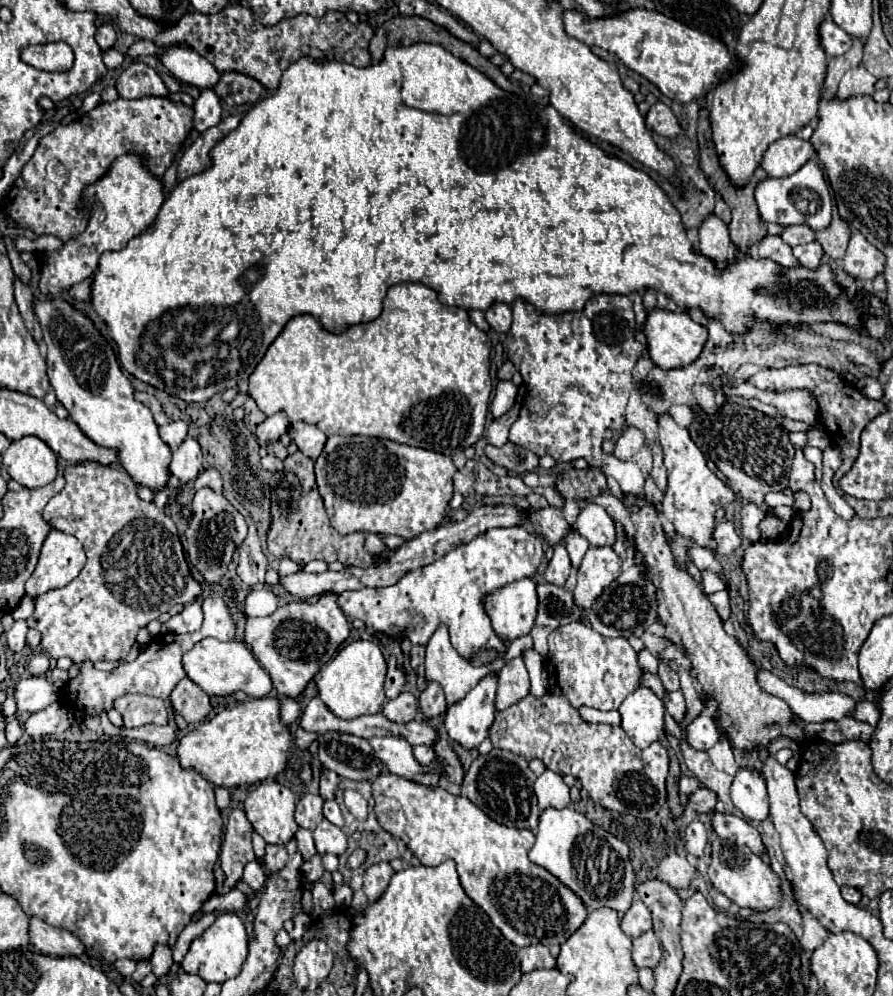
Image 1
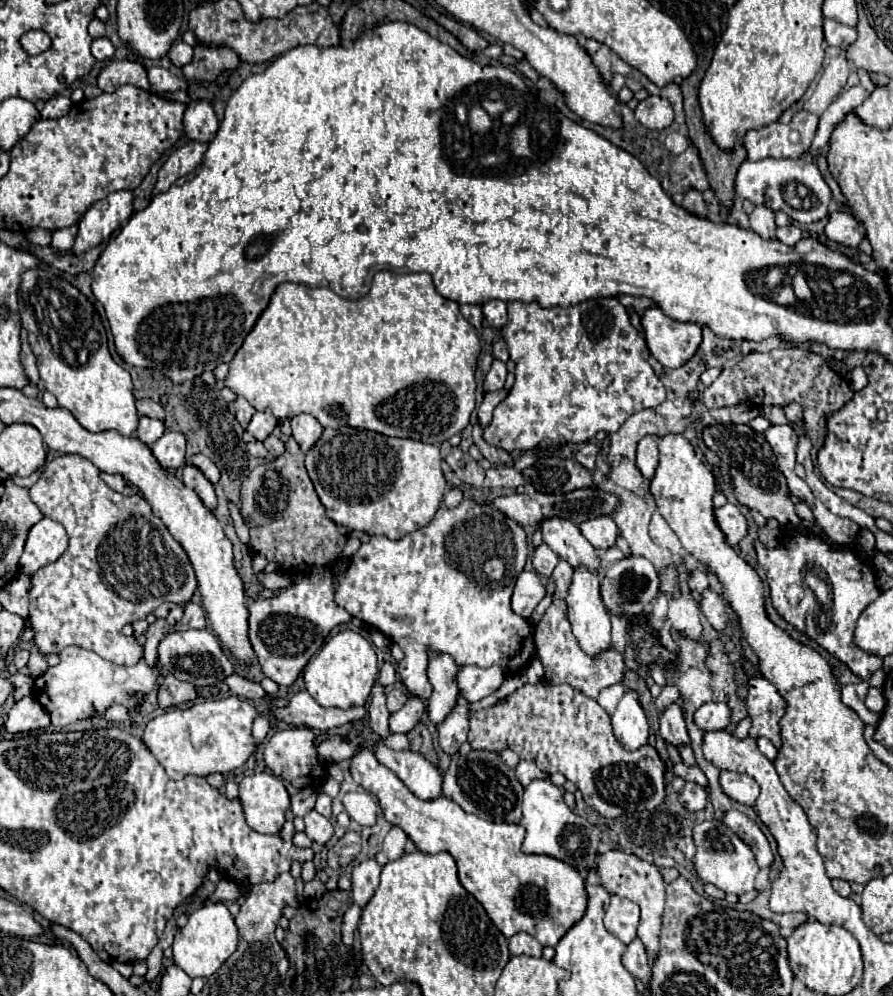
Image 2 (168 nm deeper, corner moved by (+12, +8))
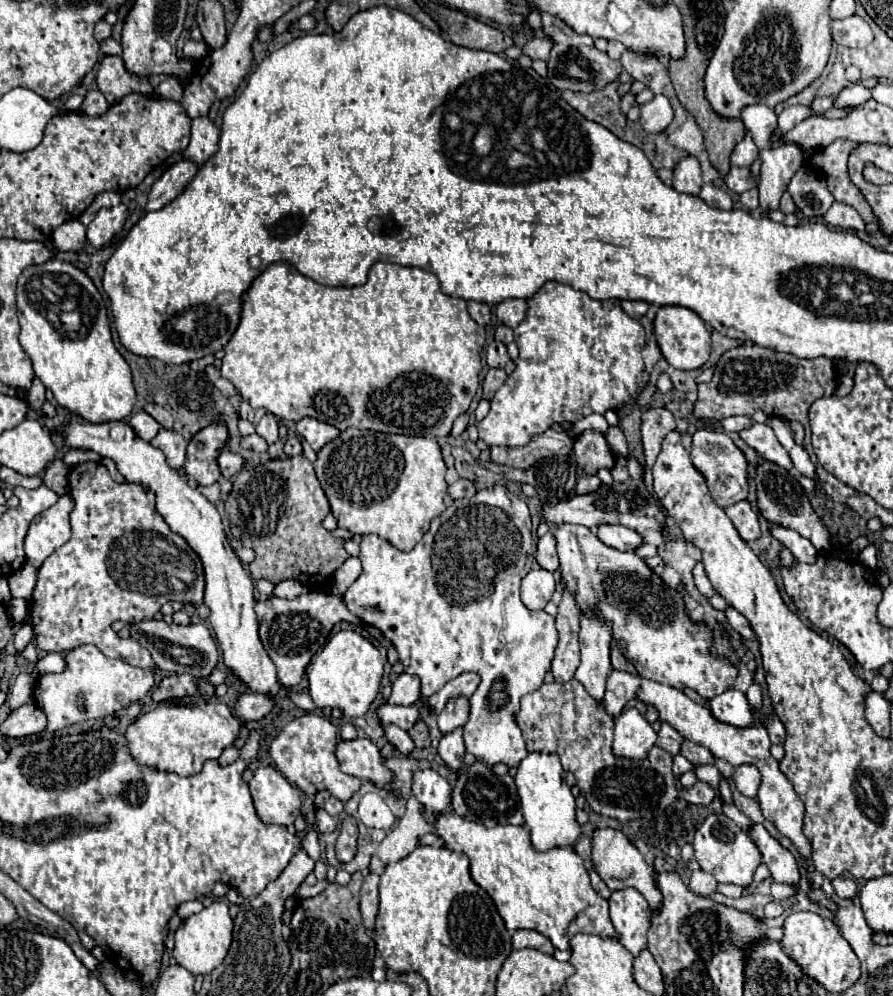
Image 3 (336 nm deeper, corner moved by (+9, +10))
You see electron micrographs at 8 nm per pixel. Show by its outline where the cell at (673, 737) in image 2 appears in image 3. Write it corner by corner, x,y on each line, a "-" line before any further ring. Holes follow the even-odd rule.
684,740
682,744
682,756
686,756
694,766
698,764
714,764
714,756
708,748
704,746
698,746
698,744
692,744
690,740

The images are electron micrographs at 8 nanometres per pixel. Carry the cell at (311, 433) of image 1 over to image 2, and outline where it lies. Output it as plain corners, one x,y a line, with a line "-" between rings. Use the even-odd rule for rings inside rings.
299,414
291,418
291,430
293,430
293,438
297,440
299,448
307,452
321,436
323,426
311,414

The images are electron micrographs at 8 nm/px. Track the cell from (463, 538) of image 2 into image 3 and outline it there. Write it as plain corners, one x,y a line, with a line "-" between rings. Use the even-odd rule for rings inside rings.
494,486
494,488
484,488
484,490
478,490
472,498
462,498
462,500
454,500
438,518
432,520
430,524
430,530
424,534
424,538
410,550
410,552
400,552
396,550
392,544
388,544
388,540
382,540
380,536
376,534
370,534
370,536
364,536
362,542
360,542
360,560
362,560
362,574
352,582
352,586
346,590
344,594
344,602
348,606
348,610
352,614
356,614
362,622
378,628
396,648
398,656
400,656
400,662
404,666
404,672
408,674
416,674
420,680
422,680
422,696
432,696
434,692
438,692
446,682
450,682
452,678
464,674
464,672
476,672
480,676
480,686
476,688
476,692
468,698
470,702
470,718
468,722
464,724
464,742
466,742
466,752
474,754
478,762
484,762
486,766
494,766
498,762
504,762
506,766
510,768
516,768
516,764
520,764
520,760
528,754
526,752
526,744
524,744
524,738
522,738
522,730
520,726
516,724
516,714
520,710
520,700
522,696
538,690
542,684
544,684
544,676
546,672
550,670
552,666
552,660
554,660
554,650
558,646
558,630
554,626
556,618
546,614
544,610
528,610
522,600
520,600
520,580
530,572
532,568
532,538
530,538
530,510
526,506
524,500
520,500
518,496
510,494
506,486
-
496,678
504,678
506,680
506,692
510,696
508,704
502,706
500,710
488,710
488,692
490,692
490,684
496,680

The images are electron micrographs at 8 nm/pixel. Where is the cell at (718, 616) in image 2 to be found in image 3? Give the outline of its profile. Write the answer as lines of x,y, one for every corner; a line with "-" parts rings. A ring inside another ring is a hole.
728,608
728,610
726,610
726,618
728,618
730,626
732,626
742,638
746,638
746,640
754,640
754,638
756,638
750,622
748,622
740,612
736,612
734,608

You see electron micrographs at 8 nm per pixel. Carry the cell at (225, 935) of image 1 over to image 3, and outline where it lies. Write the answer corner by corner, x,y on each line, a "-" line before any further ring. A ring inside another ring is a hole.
214,900
208,908
204,908
198,914
192,914
190,918
182,920
174,934
174,958
180,966
184,966
194,976
198,974
210,974
218,964
222,964
230,942
232,942
232,918
228,914
228,904
224,900

